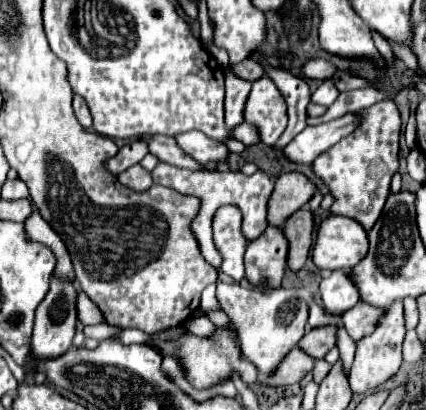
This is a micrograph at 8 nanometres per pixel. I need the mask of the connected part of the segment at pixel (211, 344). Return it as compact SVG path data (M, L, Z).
M229 321L225 327L217 327L215 333L211 337L197 337L197 335L191 335L191 333L183 333L179 335L177 339L171 339L171 341L163 341L163 343L157 343L153 341L151 343L163 357L171 355L175 357L185 375L187 375L187 381L195 387L195 389L209 389L209 387L215 387L227 379L231 379L233 373L239 373L241 381L247 383L247 385L253 385L257 379L259 379L259 371L257 367L247 361L239 349L239 341L237 341L237 329L235 325Z

